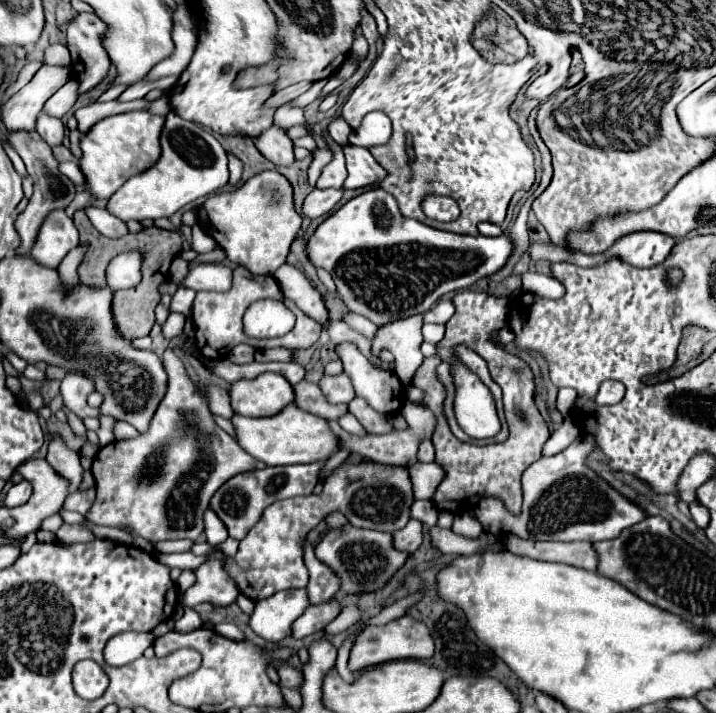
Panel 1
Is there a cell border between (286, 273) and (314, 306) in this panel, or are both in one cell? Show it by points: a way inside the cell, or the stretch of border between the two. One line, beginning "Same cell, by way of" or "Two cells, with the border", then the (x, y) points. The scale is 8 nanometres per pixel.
Same cell, by way of (312, 309)

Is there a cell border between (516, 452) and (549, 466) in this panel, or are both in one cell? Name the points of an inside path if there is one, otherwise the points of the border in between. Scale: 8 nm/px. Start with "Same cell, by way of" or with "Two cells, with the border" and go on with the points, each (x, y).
Two cells, with the border (482, 497), (499, 497), (513, 514), (520, 512), (523, 503), (523, 489), (521, 488), (523, 472), (543, 456)

